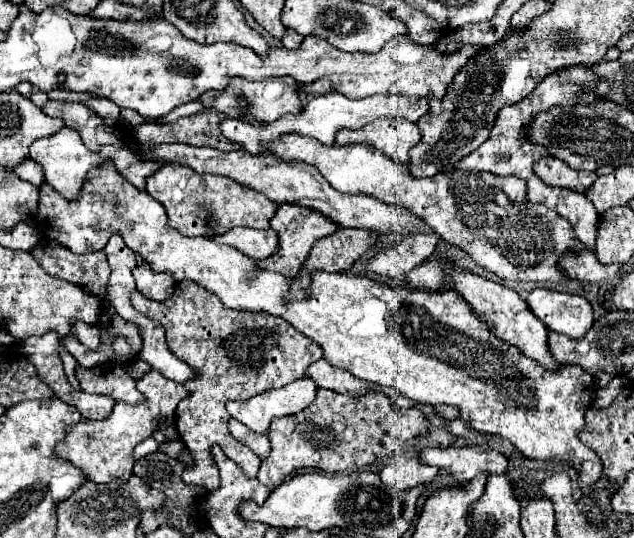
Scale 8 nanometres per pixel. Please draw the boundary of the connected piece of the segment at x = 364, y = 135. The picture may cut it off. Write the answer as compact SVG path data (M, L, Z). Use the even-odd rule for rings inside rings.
M378 118L360 130L340 130L336 136L338 146L370 144L388 154L394 162L408 164L408 152L420 142L420 130L410 120Z

